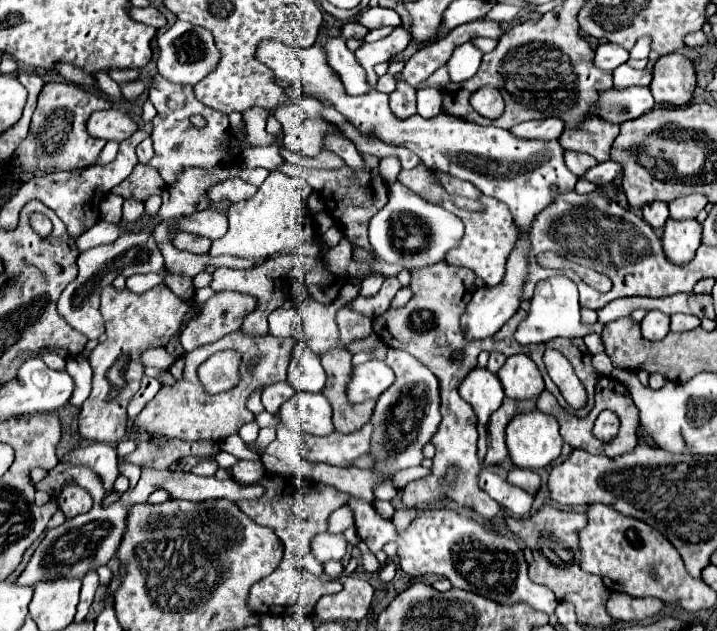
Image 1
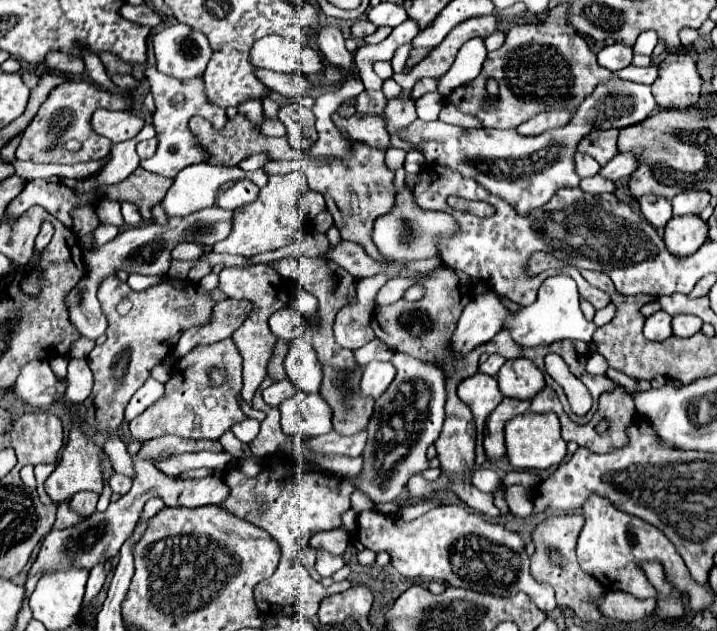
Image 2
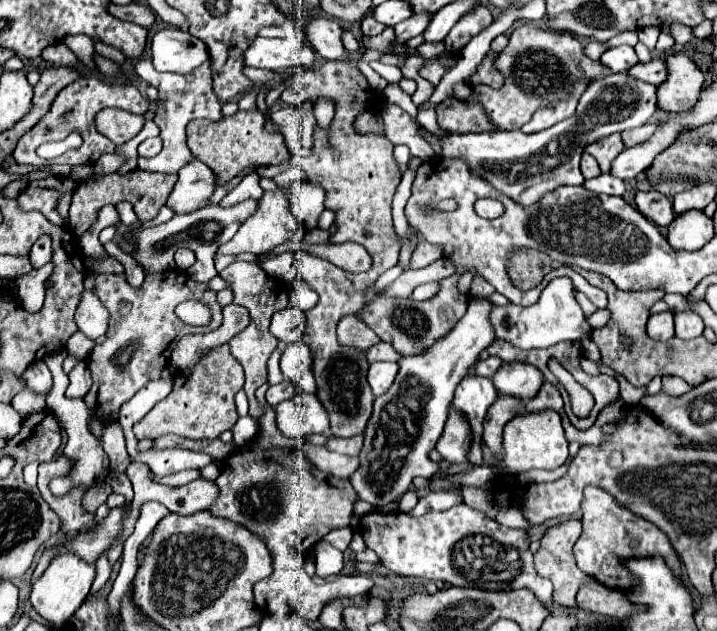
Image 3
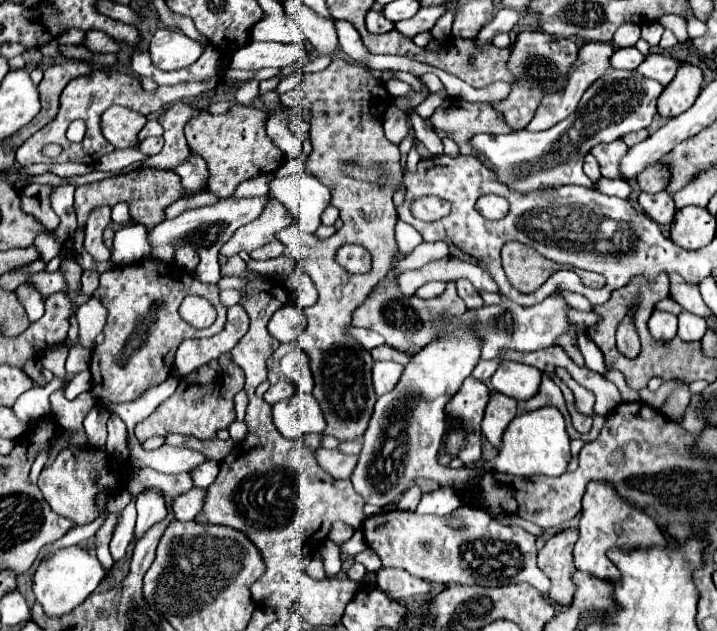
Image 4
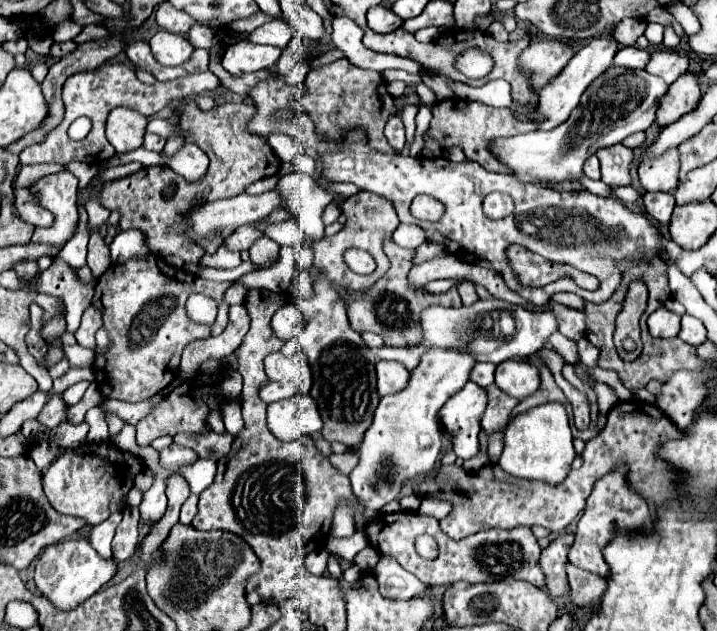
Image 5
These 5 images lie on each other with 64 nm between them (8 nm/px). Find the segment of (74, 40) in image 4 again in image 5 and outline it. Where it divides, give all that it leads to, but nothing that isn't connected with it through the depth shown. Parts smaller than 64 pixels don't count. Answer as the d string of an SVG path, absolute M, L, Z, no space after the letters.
M64 20L64 22L60 22L60 24L54 28L52 38L54 38L54 42L68 42L68 40L74 40L80 32L82 32L82 28L78 28L76 22Z

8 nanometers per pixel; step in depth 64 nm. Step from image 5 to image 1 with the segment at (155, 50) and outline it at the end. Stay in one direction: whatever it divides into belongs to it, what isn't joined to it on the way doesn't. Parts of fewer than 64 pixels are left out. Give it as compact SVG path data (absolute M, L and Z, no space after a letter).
M176 20L174 26L170 26L168 30L158 34L156 42L158 42L158 50L160 50L158 72L160 72L160 76L164 76L166 80L170 80L174 84L194 86L200 80L204 80L210 72L214 72L220 62L220 50L216 48L212 32L202 26L194 26L190 22Z

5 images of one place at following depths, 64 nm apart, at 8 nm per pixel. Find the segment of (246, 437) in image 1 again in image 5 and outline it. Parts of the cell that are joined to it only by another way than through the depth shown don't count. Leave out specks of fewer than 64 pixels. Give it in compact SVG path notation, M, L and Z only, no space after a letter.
M226 402L224 404L224 426L232 436L238 436L238 432L242 430L242 416L240 416L240 406L236 402Z

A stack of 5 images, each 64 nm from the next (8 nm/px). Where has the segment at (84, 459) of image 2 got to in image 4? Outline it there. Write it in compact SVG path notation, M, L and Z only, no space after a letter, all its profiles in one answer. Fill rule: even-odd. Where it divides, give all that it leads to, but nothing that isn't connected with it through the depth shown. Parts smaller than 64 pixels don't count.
M60 344L60 346L52 346L48 352L44 352L44 356L40 356L40 362L44 368L50 368L52 374L56 378L66 378L66 370L64 370L64 362L68 356L68 346ZM58 388L56 392L50 394L50 410L54 412L56 424L66 428L66 432L70 432L68 448L88 450L92 454L100 452L98 446L88 442L88 436L86 436L84 426L82 426L86 414L92 410L94 404L96 404L96 400L92 400L90 392L86 392L84 398L76 398L76 400L64 398L64 388Z

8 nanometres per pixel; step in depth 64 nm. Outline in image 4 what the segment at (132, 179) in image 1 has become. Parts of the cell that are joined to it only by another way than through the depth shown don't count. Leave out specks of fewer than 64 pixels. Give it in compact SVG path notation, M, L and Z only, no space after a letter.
M136 168L128 174L118 174L114 178L104 178L100 182L84 184L76 188L74 194L74 210L78 218L78 228L84 230L88 216L92 210L100 206L114 206L118 202L128 202L130 204L130 214L136 224L146 224L146 228L152 228L164 220L164 208L172 202L176 202L182 196L180 188L180 176L170 170L152 170L152 168Z

